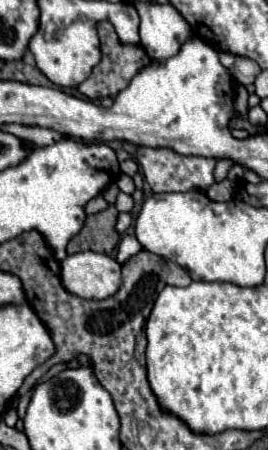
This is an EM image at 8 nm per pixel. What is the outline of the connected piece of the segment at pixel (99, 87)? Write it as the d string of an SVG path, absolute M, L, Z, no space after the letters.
M103 20L97 24L97 32L99 32L99 38L101 38L101 50L103 50L103 58L101 62L93 68L91 76L79 86L79 92L83 96L87 96L89 100L97 100L97 98L103 98L103 96L111 96L115 98L119 90L127 88L129 80L135 76L135 72L139 72L139 68L147 66L151 60L147 58L145 50L141 46L125 46L125 44L119 44L119 38L113 30L113 26Z

